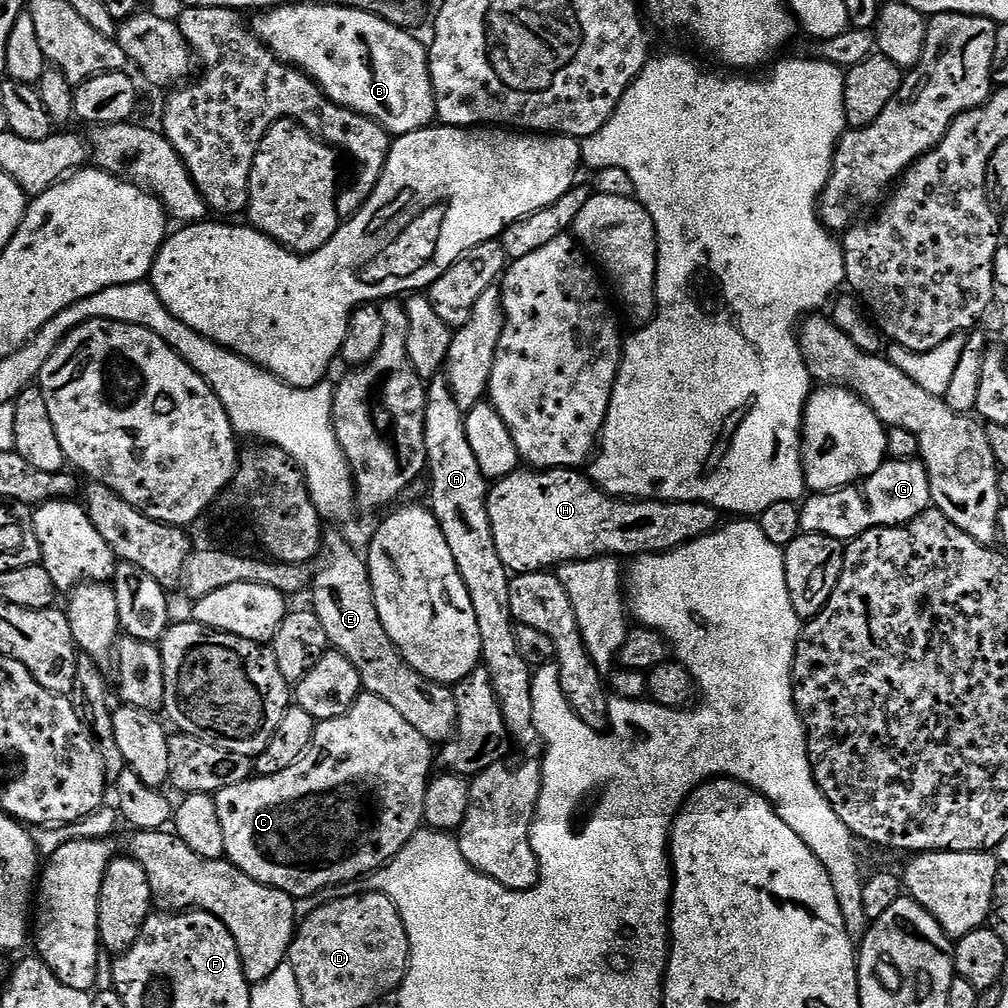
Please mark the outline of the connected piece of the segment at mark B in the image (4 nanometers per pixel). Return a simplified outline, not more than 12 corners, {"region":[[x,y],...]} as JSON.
{"region":[[363,8],[271,9],[272,51],[389,133],[437,119],[425,41]]}

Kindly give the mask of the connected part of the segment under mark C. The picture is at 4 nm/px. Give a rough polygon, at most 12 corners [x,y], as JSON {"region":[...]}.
{"region":[[361,691],[273,776],[215,793],[224,856],[289,894],[424,824],[427,740]]}

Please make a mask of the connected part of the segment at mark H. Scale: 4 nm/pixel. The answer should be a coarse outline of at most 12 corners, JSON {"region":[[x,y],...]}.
{"region":[[574,468],[489,487],[509,573],[708,535],[699,498],[625,498]]}

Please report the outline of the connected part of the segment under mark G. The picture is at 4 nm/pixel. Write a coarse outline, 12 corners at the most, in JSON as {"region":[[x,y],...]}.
{"region":[[892,458],[809,495],[804,532],[851,542],[929,511],[923,463]]}

